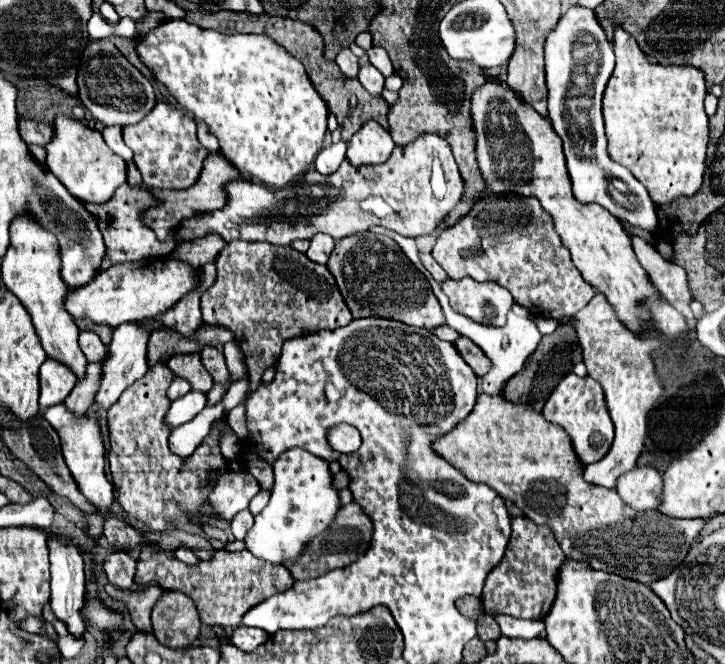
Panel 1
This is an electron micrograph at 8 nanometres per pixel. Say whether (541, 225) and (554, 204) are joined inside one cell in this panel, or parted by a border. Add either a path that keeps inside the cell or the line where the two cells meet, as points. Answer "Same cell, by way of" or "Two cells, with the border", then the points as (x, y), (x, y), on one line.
Two cells, with the border (514, 194), (535, 197), (539, 200), (543, 210), (550, 214), (554, 229), (560, 236), (563, 246), (570, 253)

